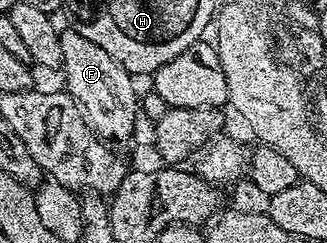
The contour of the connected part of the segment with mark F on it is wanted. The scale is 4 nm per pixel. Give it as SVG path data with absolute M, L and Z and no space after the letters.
M67 28L59 35L61 40L61 56L63 65L61 74L67 77L66 93L75 99L75 103L83 109L83 116L88 126L108 143L132 141L135 117L141 113L141 98L135 94L136 79L105 48L93 44L93 40L85 40L81 32Z

